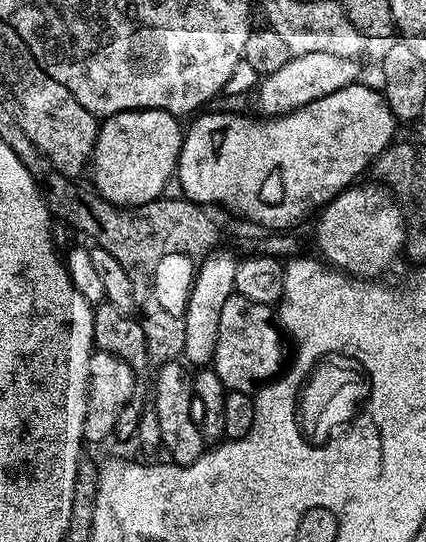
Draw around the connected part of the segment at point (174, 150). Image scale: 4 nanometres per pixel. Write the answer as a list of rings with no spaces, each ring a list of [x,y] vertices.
[[[128,109],[103,118],[96,131],[90,162],[91,184],[95,192],[112,205],[145,205],[161,196],[166,179],[178,169],[180,148],[184,142],[181,122],[161,109]]]

